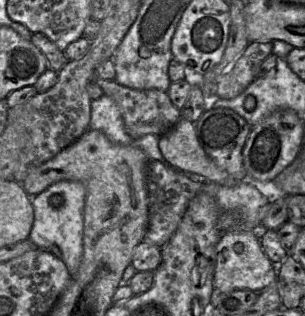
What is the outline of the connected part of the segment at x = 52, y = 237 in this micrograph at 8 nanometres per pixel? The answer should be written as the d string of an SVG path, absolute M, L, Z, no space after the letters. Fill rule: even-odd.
M63 180L46 188L43 192L32 197L34 221L29 239L39 249L50 252L50 246L57 246L61 252L61 260L73 276L77 273L83 255L84 206L86 188L79 181ZM60 195L63 203L59 207L50 204L50 197Z

